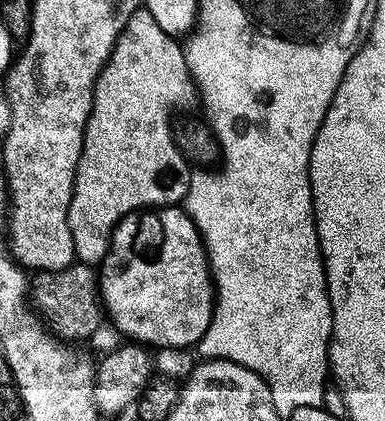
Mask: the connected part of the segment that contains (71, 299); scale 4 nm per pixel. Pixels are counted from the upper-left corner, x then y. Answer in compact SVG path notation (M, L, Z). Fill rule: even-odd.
M75 262L71 268L65 268L59 272L43 272L37 277L32 288L32 304L37 315L44 318L49 331L57 339L63 342L74 342L70 340L90 340L102 328L102 320L107 319L104 307L104 293L100 287L100 276L89 264Z

